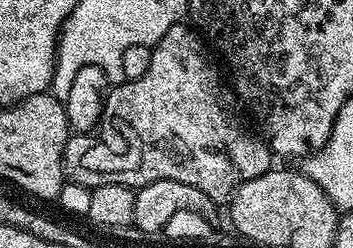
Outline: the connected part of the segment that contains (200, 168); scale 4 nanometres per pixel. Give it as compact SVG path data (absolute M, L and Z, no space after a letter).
M182 21L171 25L171 29L167 29L167 33L163 33L163 37L153 47L151 66L147 69L147 73L143 73L143 77L138 79L126 79L124 83L118 83L110 90L109 94L105 96L105 108L101 114L101 121L93 130L70 134L65 146L65 173L68 182L78 183L90 189L103 185L123 185L136 189L145 187L151 181L170 179L171 181L183 181L183 185L195 185L195 189L207 193L207 197L211 197L211 201L225 205L237 192L239 185L251 181L251 177L259 177L263 173L267 173L274 166L275 156L260 134L254 133L252 130L250 130L251 132L244 131L241 128L241 121L233 107L234 98L227 89L227 92L223 89L221 79L217 76L212 61L205 56L204 46L206 47L206 44L203 42L202 36L188 22Z

